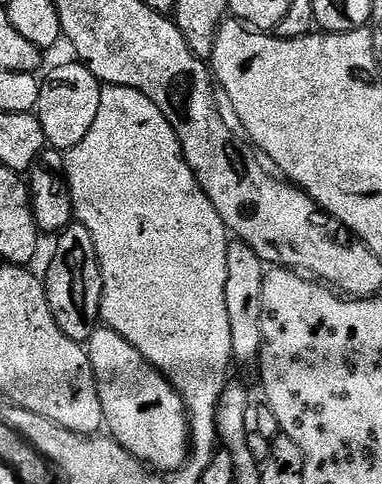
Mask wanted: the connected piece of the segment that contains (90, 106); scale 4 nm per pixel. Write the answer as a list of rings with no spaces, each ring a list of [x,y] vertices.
[[[71,60],[68,64],[54,67],[41,79],[40,98],[35,115],[44,129],[47,145],[58,152],[67,152],[84,140],[92,128],[100,108],[103,85],[85,64]]]

